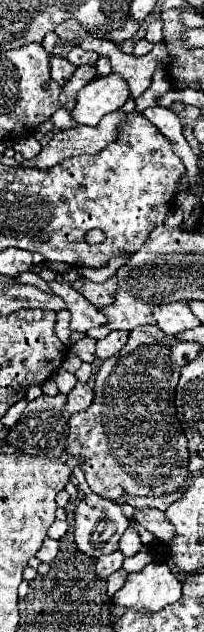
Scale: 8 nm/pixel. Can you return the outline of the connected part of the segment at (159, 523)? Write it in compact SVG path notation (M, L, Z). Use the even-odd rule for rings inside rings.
M139 508L139 510L135 510L135 520L141 522L149 532L153 532L163 542L169 542L173 538L173 526L165 518L165 514L157 508Z

